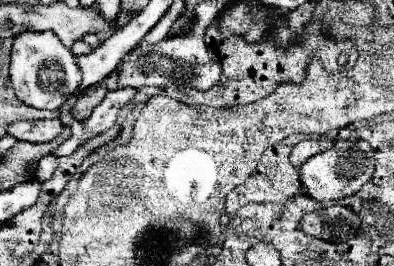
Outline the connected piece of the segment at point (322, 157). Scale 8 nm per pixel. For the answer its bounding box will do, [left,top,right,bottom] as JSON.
[300,140,374,202]

